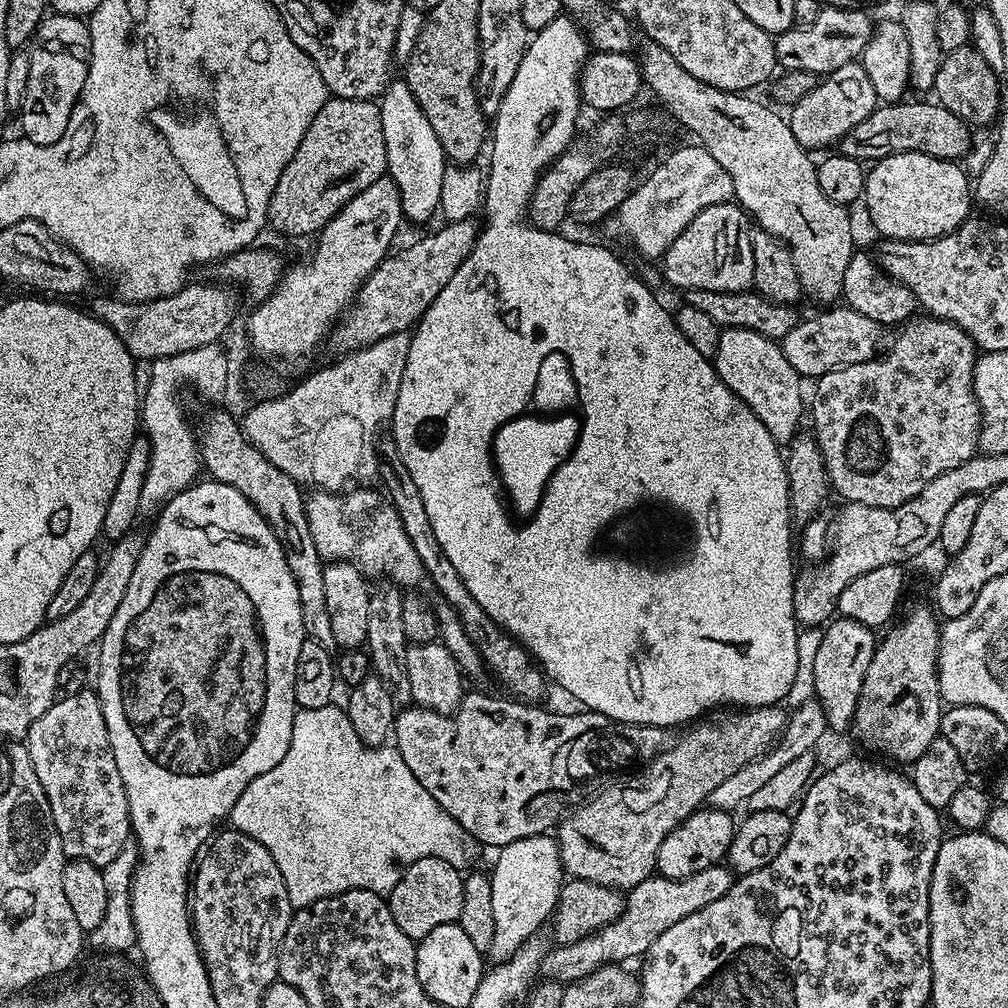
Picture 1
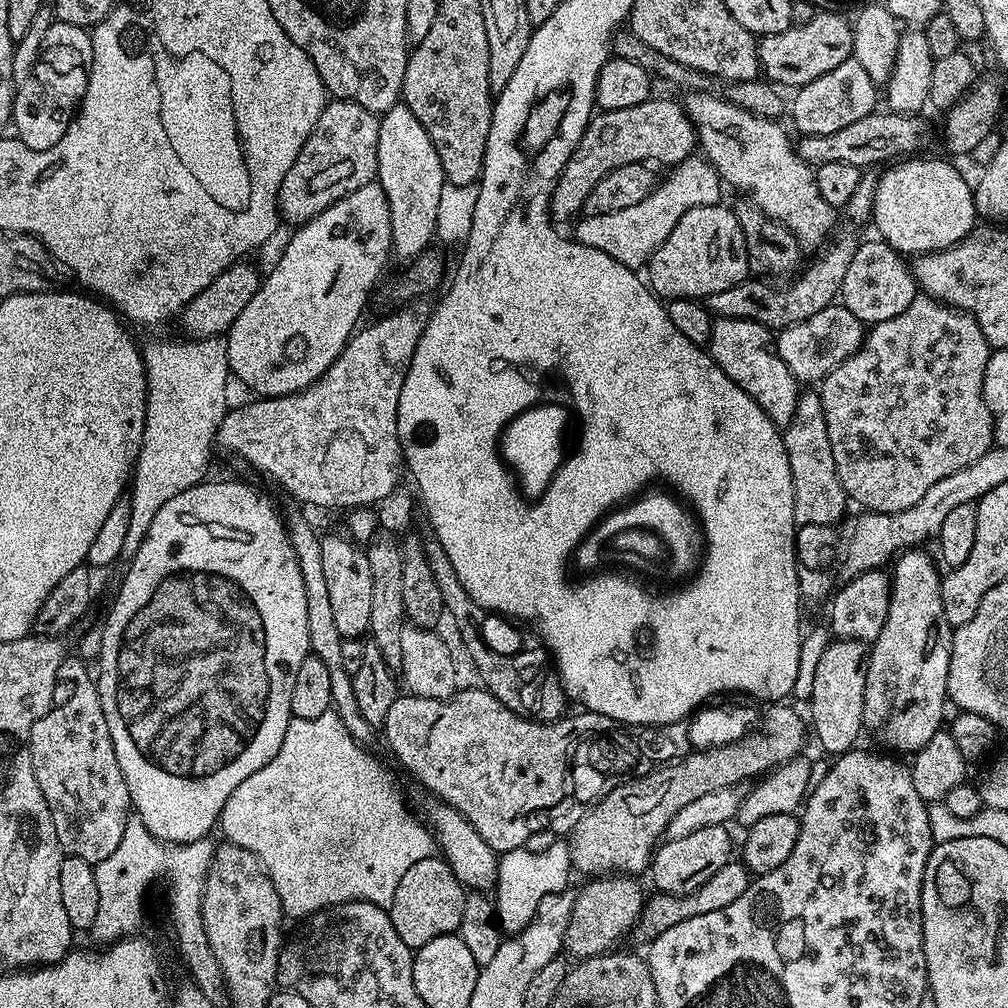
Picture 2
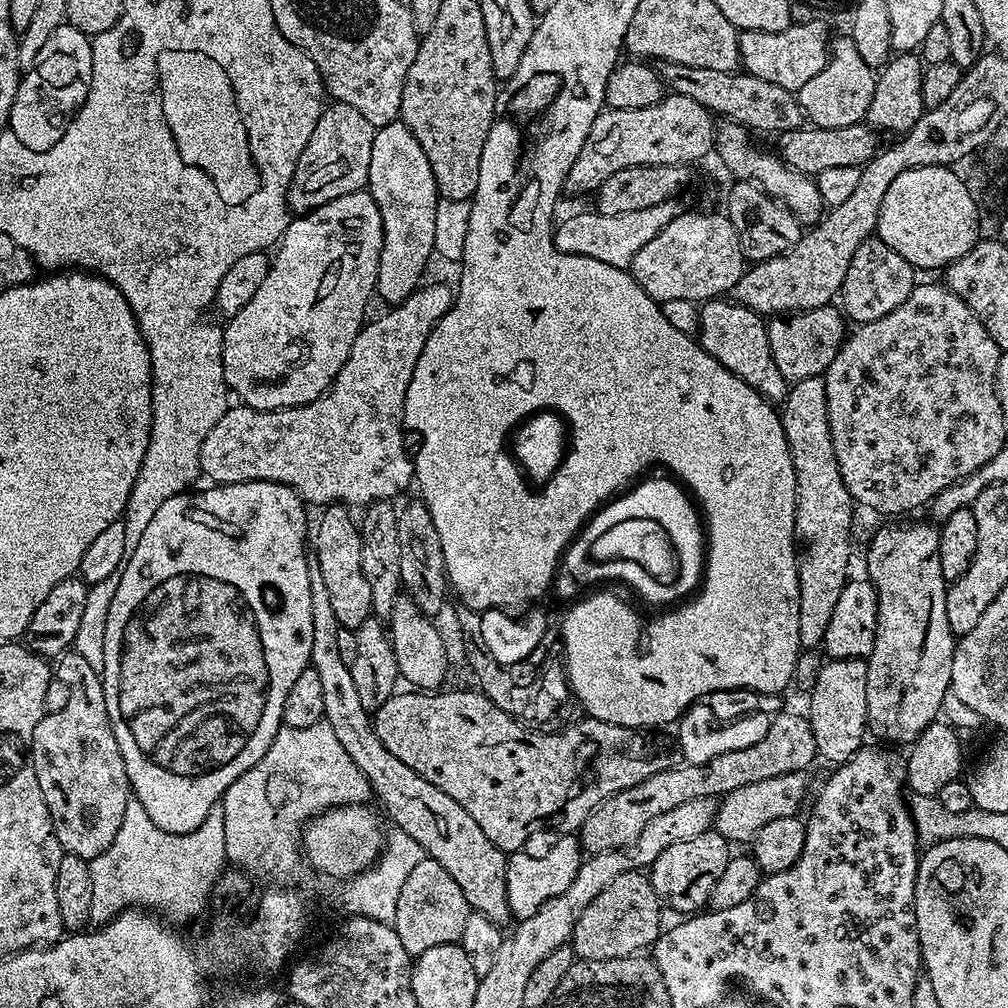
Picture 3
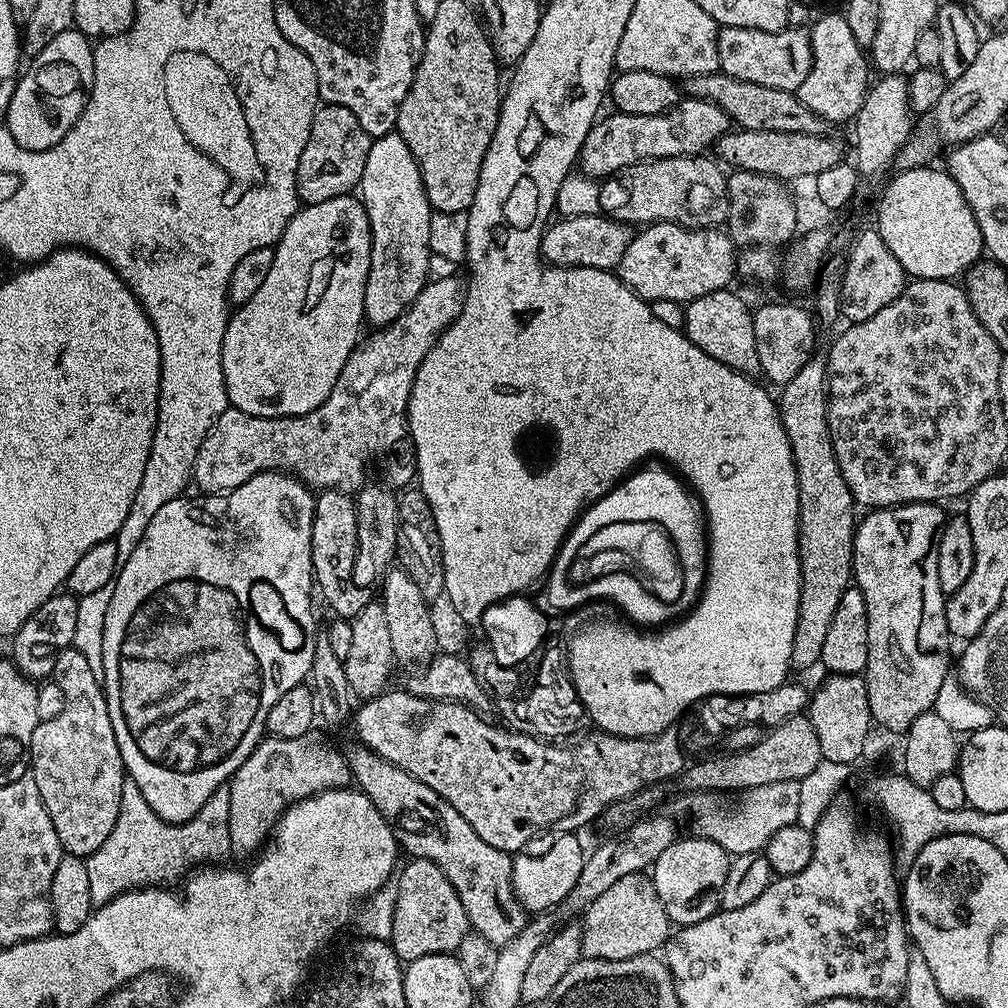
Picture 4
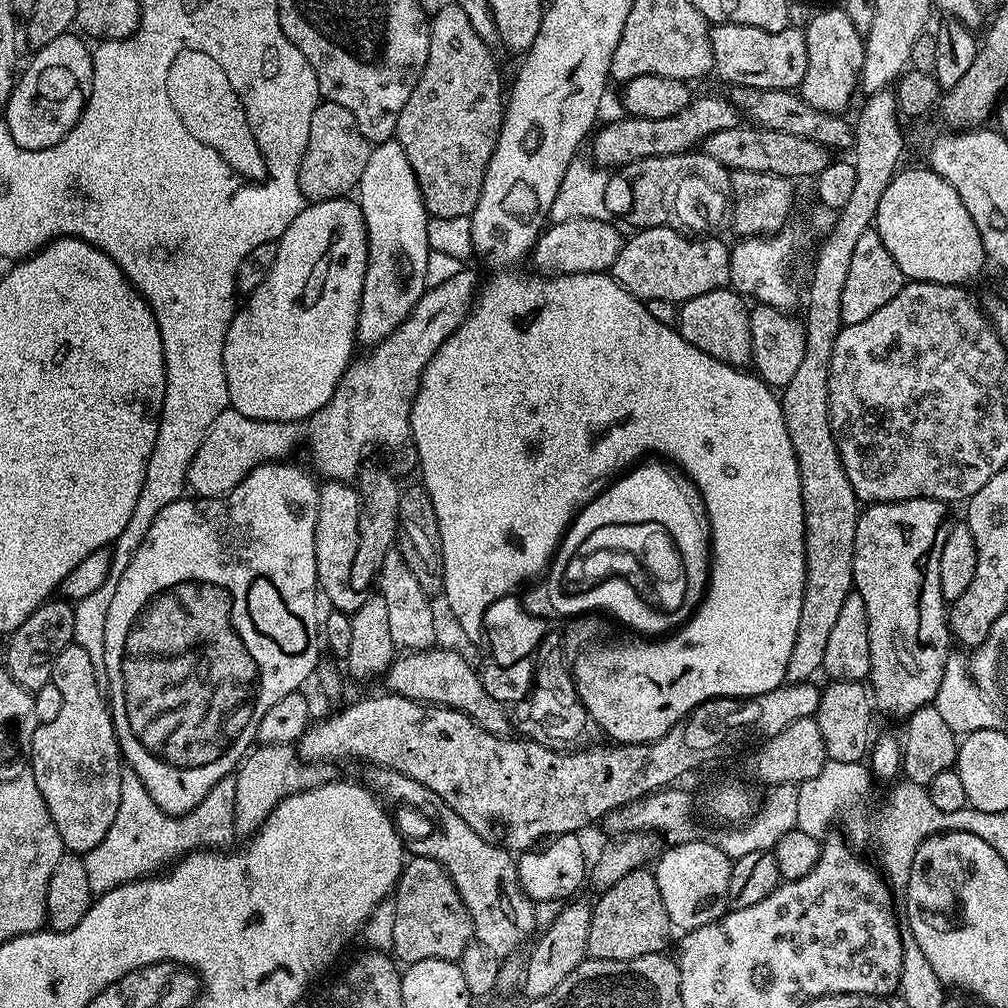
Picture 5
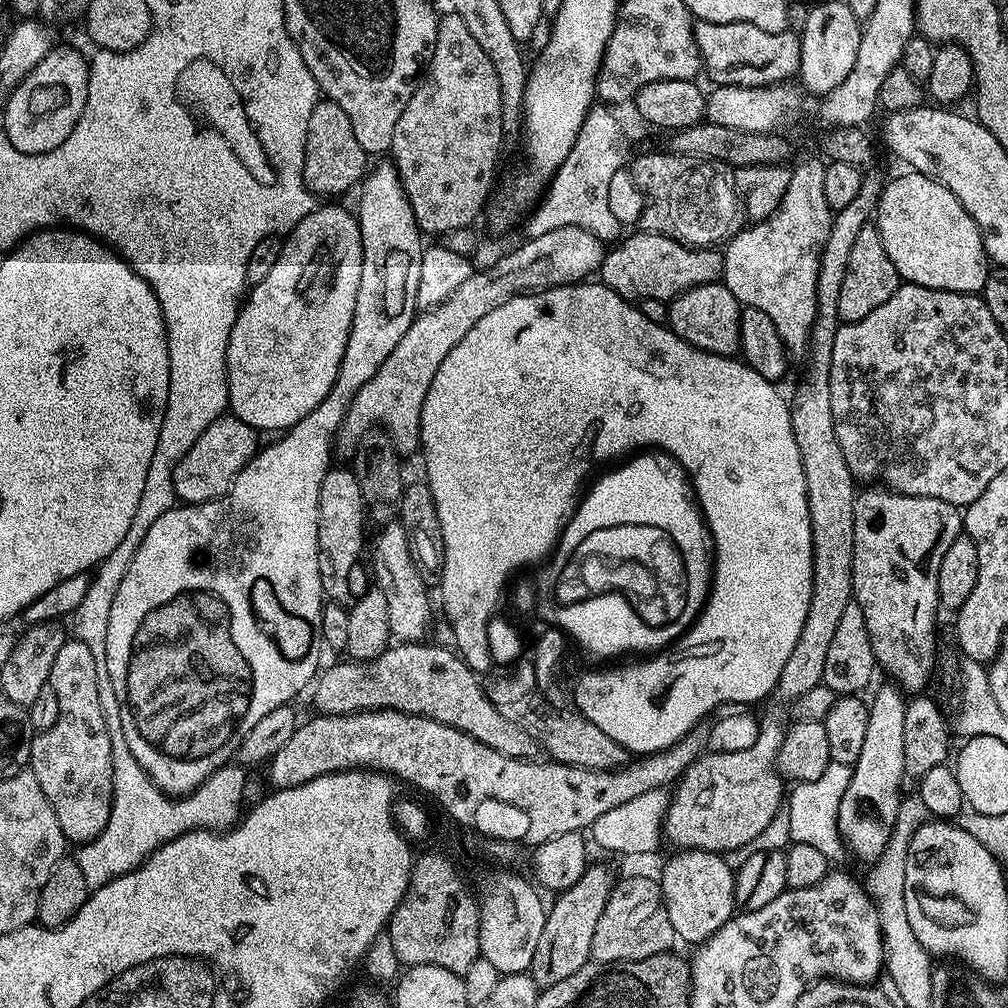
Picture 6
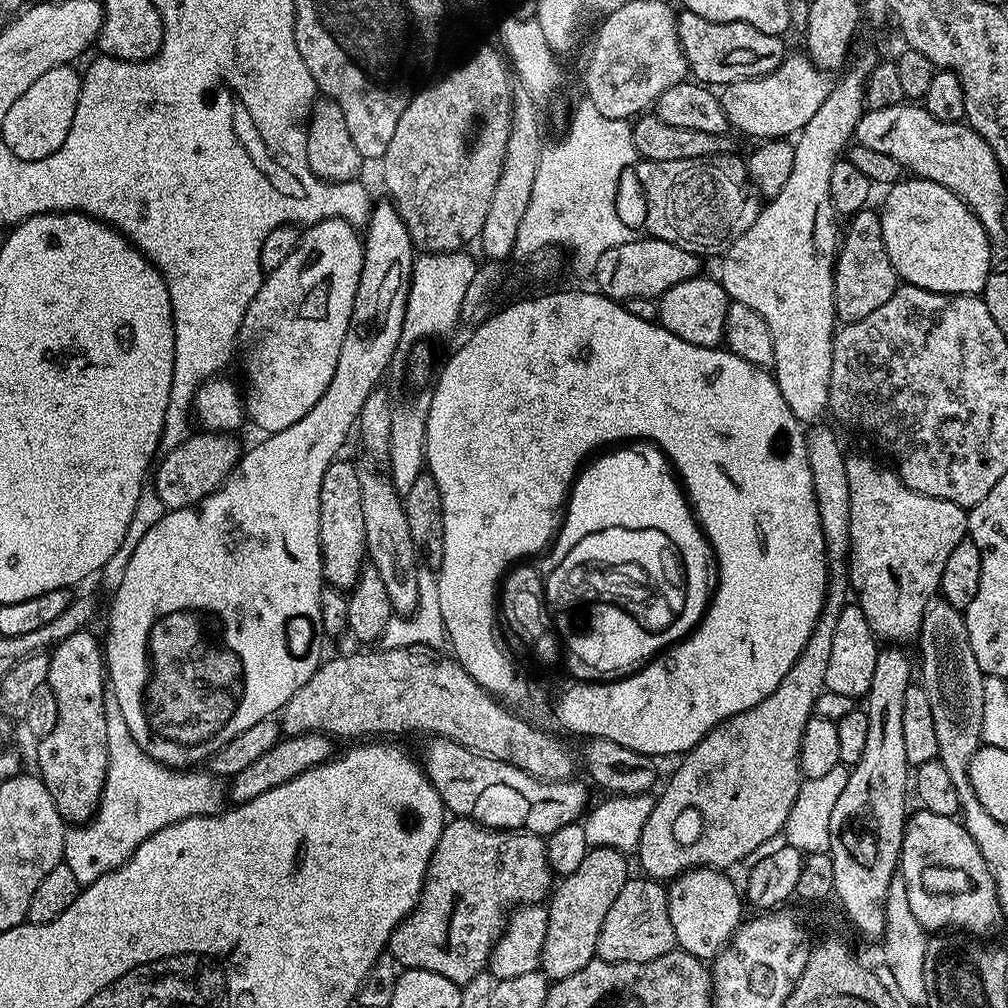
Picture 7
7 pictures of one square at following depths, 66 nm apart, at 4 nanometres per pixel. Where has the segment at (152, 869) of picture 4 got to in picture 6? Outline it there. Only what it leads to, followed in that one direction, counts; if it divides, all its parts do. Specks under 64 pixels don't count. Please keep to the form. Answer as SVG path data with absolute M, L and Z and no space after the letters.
M112 730L110 742L110 758L114 766L110 822L106 822L106 830L102 830L98 838L88 844L79 845L74 852L74 858L78 866L82 866L82 874L89 889L101 888L106 882L134 871L154 854L154 850L182 834L227 832L228 829L236 827L246 808L244 787L248 784L248 776L244 773L247 771L239 763L224 764L187 796L173 798L158 787L150 774L142 770L142 766L138 766L138 758L134 758L134 754L130 754L130 746L126 746L126 734Z

